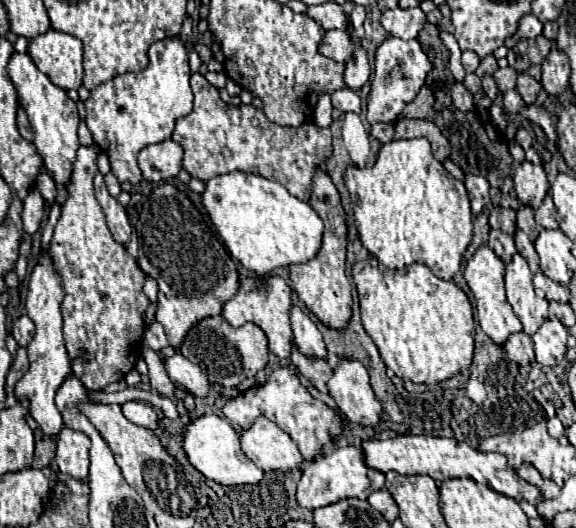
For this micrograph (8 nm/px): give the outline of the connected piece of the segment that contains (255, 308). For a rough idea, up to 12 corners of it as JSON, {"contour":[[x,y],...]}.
{"contour":[[280,276],[242,278],[222,308],[230,326],[252,322],[270,352],[290,356],[290,286]]}

